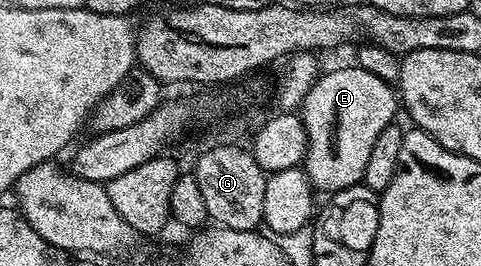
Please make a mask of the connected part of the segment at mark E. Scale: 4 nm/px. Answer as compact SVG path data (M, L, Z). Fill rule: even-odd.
M351 66L335 72L323 71L300 105L306 131L304 171L319 193L333 194L362 183L362 168L372 154L380 130L395 123L400 96L389 80L376 78L368 70Z

